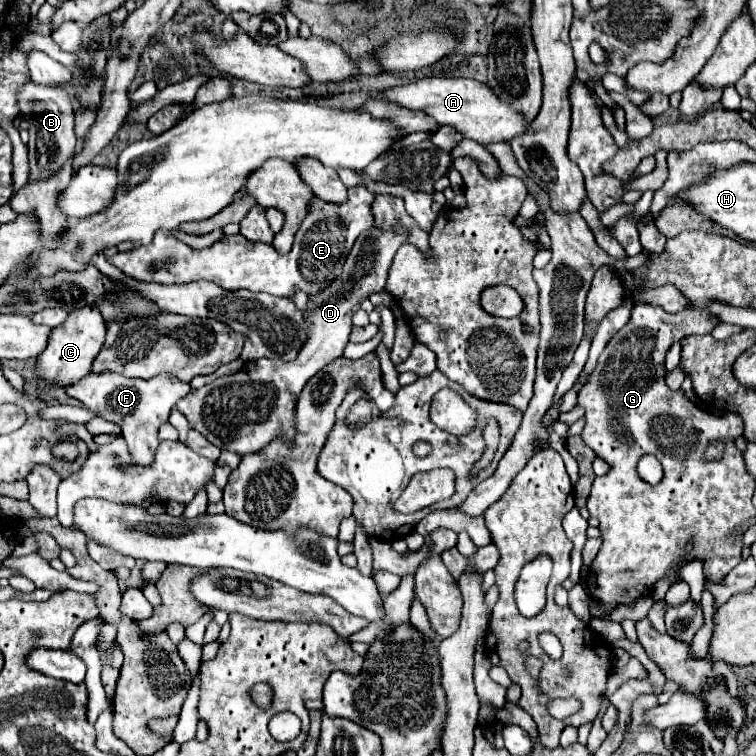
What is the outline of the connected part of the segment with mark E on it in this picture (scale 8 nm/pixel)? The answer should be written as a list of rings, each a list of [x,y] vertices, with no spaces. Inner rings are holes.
[[[363,186],[349,188],[349,200],[343,204],[329,204],[313,196],[307,206],[307,216],[295,232],[293,248],[287,256],[275,252],[273,246],[259,242],[249,242],[241,234],[225,236],[207,250],[191,250],[187,244],[179,242],[173,234],[159,230],[149,246],[133,248],[131,252],[119,252],[109,262],[117,266],[123,274],[139,282],[157,282],[157,284],[187,284],[193,280],[211,280],[225,290],[247,288],[253,292],[267,292],[273,296],[289,296],[295,286],[305,294],[315,294],[339,276],[343,262],[359,238],[361,232],[373,226],[373,194]]]

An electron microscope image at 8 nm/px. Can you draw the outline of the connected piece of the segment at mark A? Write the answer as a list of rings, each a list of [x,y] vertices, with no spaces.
[[[427,76],[419,78],[411,84],[403,86],[393,86],[379,96],[389,102],[397,104],[407,110],[419,110],[425,112],[429,118],[433,118],[439,126],[453,126],[457,132],[461,132],[465,138],[477,140],[479,144],[489,144],[489,142],[501,142],[501,140],[511,140],[523,132],[527,132],[529,126],[525,126],[523,116],[509,106],[503,106],[499,98],[491,92],[489,86],[477,80],[469,78],[439,78],[439,76]]]

